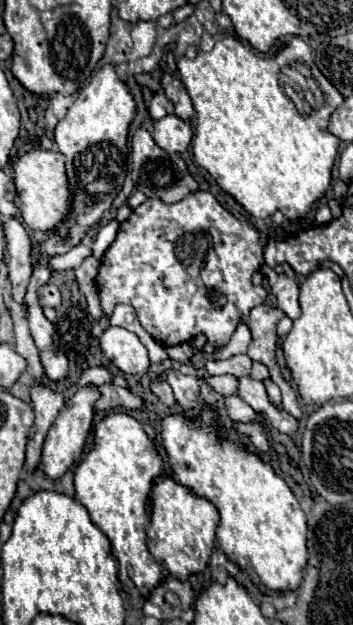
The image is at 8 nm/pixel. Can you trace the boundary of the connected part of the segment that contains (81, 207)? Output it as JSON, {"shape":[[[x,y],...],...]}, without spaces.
{"shape":[[[104,65],[92,77],[92,81],[76,93],[66,117],[56,125],[54,141],[58,145],[58,151],[66,157],[66,173],[72,187],[72,211],[54,231],[48,233],[48,239],[42,243],[36,271],[32,273],[28,285],[32,291],[38,291],[44,283],[50,281],[50,257],[68,253],[74,245],[78,245],[84,233],[98,223],[100,215],[106,209],[110,209],[112,201],[122,189],[128,159],[128,129],[134,117],[136,101],[130,87],[118,77],[116,65]]]}

